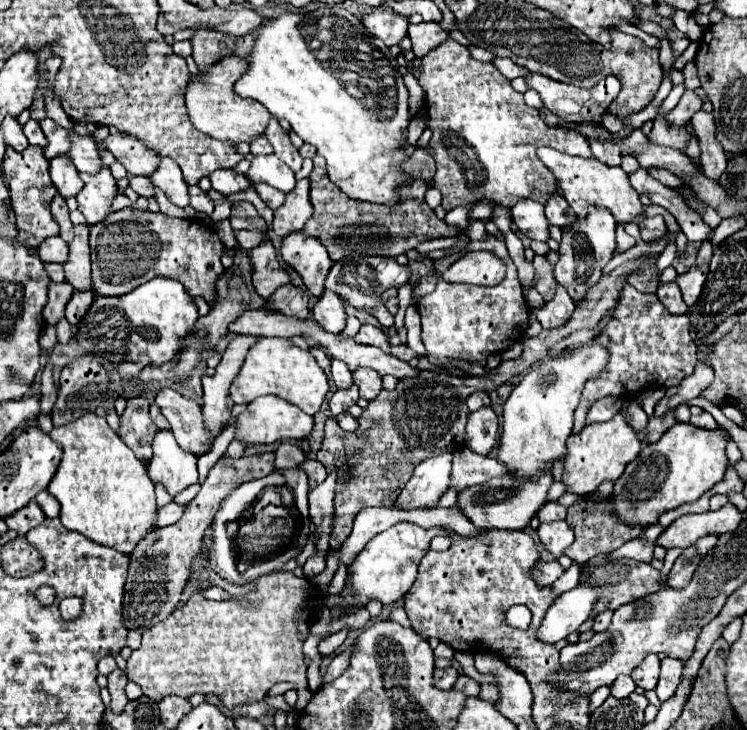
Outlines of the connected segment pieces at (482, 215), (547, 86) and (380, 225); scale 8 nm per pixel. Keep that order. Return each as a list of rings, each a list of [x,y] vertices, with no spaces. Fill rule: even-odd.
[[[480,201],[472,207],[472,211],[468,213],[468,219],[472,221],[490,221],[492,219],[492,211],[494,211],[494,203],[488,201]]]
[[[532,73],[526,77],[526,83],[528,87],[536,89],[542,97],[542,101],[546,103],[546,109],[550,109],[554,115],[566,119],[566,121],[572,121],[572,123],[578,123],[578,125],[584,125],[584,123],[594,123],[594,125],[602,125],[602,117],[608,113],[608,107],[610,103],[618,97],[620,93],[620,81],[610,75],[606,79],[602,79],[596,87],[592,89],[582,89],[582,87],[574,87],[574,85],[566,85],[566,83],[558,83],[550,77],[544,77],[540,73]]]
[[[320,155],[314,157],[314,169],[310,173],[310,201],[314,205],[314,215],[312,219],[308,219],[308,223],[304,225],[304,233],[308,237],[314,237],[318,239],[332,261],[340,261],[344,257],[352,257],[352,255],[378,255],[378,257],[398,257],[406,251],[412,251],[418,247],[418,243],[424,243],[424,241],[430,241],[430,239],[436,239],[436,237],[458,237],[464,233],[462,227],[456,227],[456,225],[446,225],[444,221],[440,223],[440,219],[436,217],[436,213],[428,207],[428,203],[424,201],[424,193],[428,189],[428,183],[422,181],[422,179],[416,179],[412,181],[412,185],[406,185],[400,189],[400,195],[402,195],[402,203],[394,205],[394,207],[388,207],[388,205],[372,205],[372,203],[366,203],[366,201],[354,201],[350,199],[348,195],[344,195],[330,179],[328,179],[328,173],[326,173],[326,163]]]

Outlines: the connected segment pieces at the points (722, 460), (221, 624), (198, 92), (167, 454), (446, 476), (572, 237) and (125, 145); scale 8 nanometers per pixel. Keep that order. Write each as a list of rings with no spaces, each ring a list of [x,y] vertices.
[[[676,423],[658,443],[642,447],[638,459],[626,467],[622,479],[614,485],[612,503],[620,521],[648,527],[658,521],[660,513],[700,499],[708,489],[722,481],[728,469],[728,441],[730,435],[722,427],[702,429],[690,423]]]
[[[276,571],[258,579],[256,585],[258,589],[254,593],[244,595],[254,603],[254,607],[250,609],[244,609],[234,601],[208,601],[202,595],[190,597],[182,609],[176,609],[170,615],[170,619],[142,633],[142,647],[138,651],[132,651],[132,657],[128,659],[128,677],[136,685],[140,685],[142,693],[152,701],[160,701],[166,695],[190,697],[194,693],[214,693],[224,701],[228,709],[234,709],[236,705],[246,701],[262,701],[272,685],[288,681],[300,691],[296,709],[302,711],[304,703],[310,699],[310,693],[306,691],[308,681],[302,641],[298,639],[296,623],[292,617],[298,609],[304,609],[308,615],[316,613],[316,605],[320,599],[308,587],[308,579],[298,579],[294,573]]]
[[[230,55],[218,61],[216,65],[212,65],[208,73],[200,73],[198,77],[192,77],[186,93],[186,107],[188,107],[190,121],[198,131],[206,133],[212,139],[232,141],[232,143],[240,143],[240,141],[252,143],[256,137],[264,135],[264,129],[270,123],[268,111],[258,101],[242,99],[234,93],[234,83],[240,79],[240,75],[246,73],[246,69],[248,69],[246,59],[238,55]]]
[[[158,431],[152,449],[154,457],[148,463],[148,477],[164,485],[172,497],[198,483],[196,457],[182,451],[170,431]]]
[[[452,453],[422,461],[398,497],[398,509],[432,509],[450,487]]]
[[[590,207],[590,215],[584,219],[576,219],[574,225],[562,229],[562,243],[560,243],[560,259],[556,263],[554,275],[556,281],[568,291],[572,301],[578,305],[586,299],[586,293],[592,285],[598,283],[602,277],[602,269],[612,259],[616,251],[616,221],[614,217],[600,207]]]
[[[110,135],[104,141],[104,145],[108,147],[108,151],[112,151],[116,161],[120,161],[126,167],[128,175],[152,175],[158,169],[160,155],[132,135]]]

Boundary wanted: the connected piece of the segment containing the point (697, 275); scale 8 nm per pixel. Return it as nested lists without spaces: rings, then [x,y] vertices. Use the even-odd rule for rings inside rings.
[[[694,263],[686,273],[676,277],[676,285],[682,291],[686,305],[694,305],[698,301],[698,295],[702,293],[706,275],[708,275],[708,263],[702,263],[702,265]]]

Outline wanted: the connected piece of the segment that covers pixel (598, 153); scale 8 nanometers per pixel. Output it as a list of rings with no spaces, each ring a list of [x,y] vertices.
[[[590,139],[589,145],[595,158],[607,166],[620,166],[621,155],[619,148],[610,142]]]

